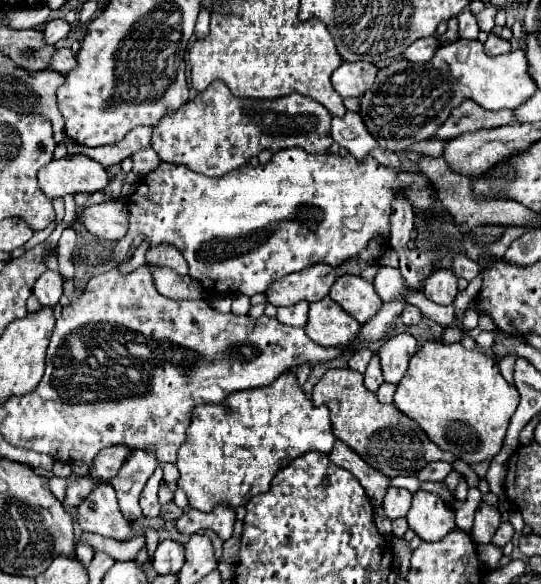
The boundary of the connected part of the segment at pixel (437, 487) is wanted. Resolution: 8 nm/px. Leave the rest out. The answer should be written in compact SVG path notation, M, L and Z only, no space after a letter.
M423 482L421 490L437 493L451 509L454 509L455 499L443 482Z

